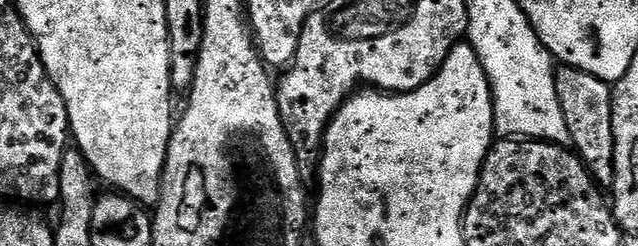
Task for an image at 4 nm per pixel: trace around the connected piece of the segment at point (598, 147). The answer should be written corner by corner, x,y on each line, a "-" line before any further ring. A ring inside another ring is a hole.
561,65
555,74
555,93
559,93
559,105
563,109
563,121
567,121
572,150
581,158
596,183
605,189
612,188
615,157
613,87
591,73
583,73
583,69

